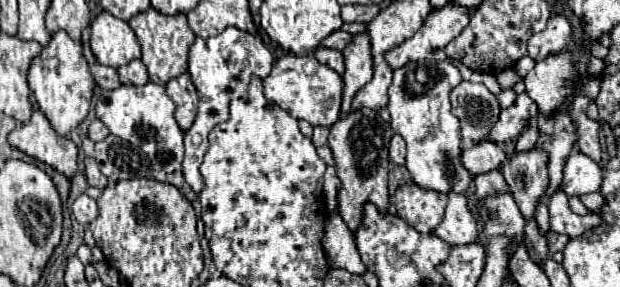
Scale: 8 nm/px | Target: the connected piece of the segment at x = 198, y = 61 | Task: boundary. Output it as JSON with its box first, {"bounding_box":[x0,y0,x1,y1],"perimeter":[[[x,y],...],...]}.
{"bounding_box":[183,28,273,194],"perimeter":[[[225,28],[219,36],[213,38],[197,38],[189,50],[189,74],[197,88],[199,110],[193,126],[185,132],[185,158],[183,158],[183,176],[185,182],[193,188],[195,194],[203,190],[203,178],[199,174],[199,164],[203,162],[203,154],[207,152],[207,136],[209,132],[227,120],[229,102],[233,98],[243,98],[247,94],[247,86],[253,76],[267,78],[273,68],[273,56],[263,46],[261,38],[251,36],[239,28]]]}

